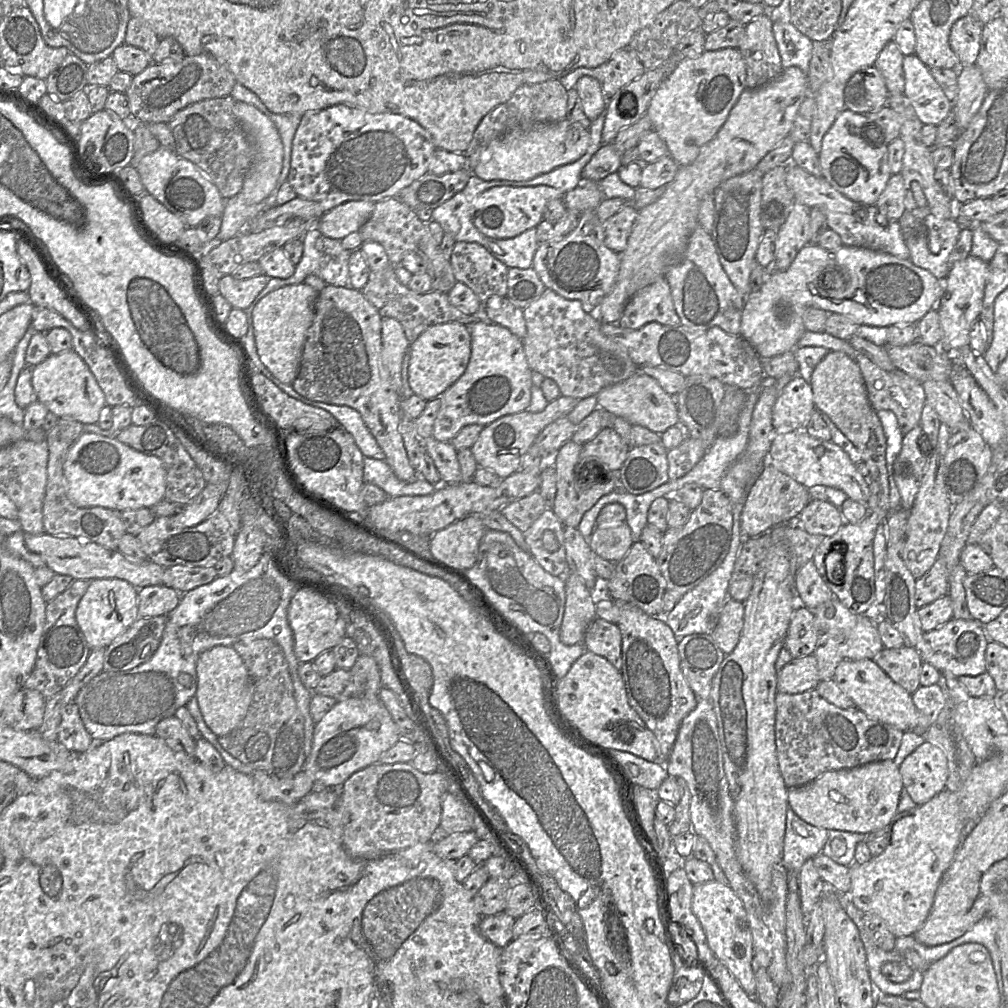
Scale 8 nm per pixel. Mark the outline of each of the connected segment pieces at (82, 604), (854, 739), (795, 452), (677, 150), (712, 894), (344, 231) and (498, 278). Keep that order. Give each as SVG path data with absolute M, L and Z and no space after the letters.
M118 578L94 579L76 608L76 621L92 649L108 647L138 618L138 590L129 582Z
M816 689L797 694L778 691L775 705L776 753L788 789L806 785L827 771L893 760L901 745L903 731L869 718L857 707L839 708L821 697Z
M804 428L785 433L774 433L768 460L780 472L788 475L806 488L829 486L842 490L848 498L867 504L869 485L848 454L832 441L823 441L809 435Z
M737 48L705 51L697 58L683 58L659 84L646 115L652 130L664 141L678 166L691 164L701 148L725 123L731 108L745 89L746 66Z
M715 879L693 886L692 911L699 920L710 949L726 965L749 996L755 996L756 983L752 970L753 941L747 913L741 899L729 885Z
M370 201L345 202L325 212L315 227L327 238L342 240L360 230L369 219L375 203Z
M456 242L450 263L456 281L468 286L482 303L493 295L507 295L509 268L482 245Z

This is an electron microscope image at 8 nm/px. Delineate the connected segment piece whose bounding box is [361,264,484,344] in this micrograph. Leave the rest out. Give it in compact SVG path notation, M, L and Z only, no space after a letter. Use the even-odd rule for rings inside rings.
M389 264L379 271L370 271L368 281L361 292L381 317L394 318L402 325L409 344L412 344L430 326L453 321L471 325L477 320L484 319L481 315L469 315L453 306L449 302L447 293L431 290L419 294L410 290L398 280L395 267Z

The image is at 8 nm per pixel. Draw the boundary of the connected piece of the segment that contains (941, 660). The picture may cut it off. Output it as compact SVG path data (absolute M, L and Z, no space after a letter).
M952 617L942 626L926 631L916 646L921 659L937 668L942 674L960 677L962 675L976 676L987 671L985 652L990 641L984 625L975 619L959 619Z

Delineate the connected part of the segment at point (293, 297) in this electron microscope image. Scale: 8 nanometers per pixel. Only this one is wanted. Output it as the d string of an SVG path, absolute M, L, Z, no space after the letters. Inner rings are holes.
M305 283L286 285L268 293L253 309L252 324L258 356L284 384L291 385L299 373L306 333L313 322L318 293Z

